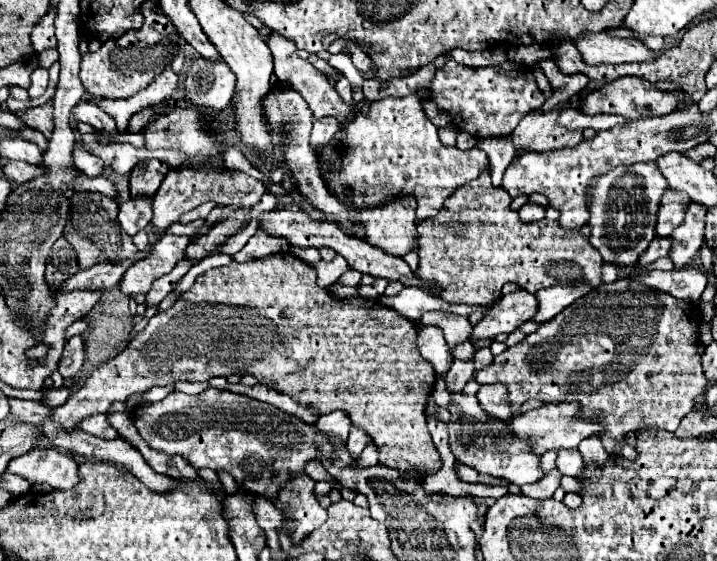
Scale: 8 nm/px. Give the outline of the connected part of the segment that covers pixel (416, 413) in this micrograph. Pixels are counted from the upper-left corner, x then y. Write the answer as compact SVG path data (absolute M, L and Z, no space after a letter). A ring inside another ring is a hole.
M290 252L270 254L244 264L232 262L200 274L194 286L172 308L152 316L148 326L116 358L96 368L64 406L52 410L52 416L58 426L70 430L86 416L108 412L114 400L126 400L130 394L154 386L166 386L176 380L206 382L212 376L252 374L260 384L288 394L298 404L312 406L320 414L344 410L352 424L372 438L380 464L398 470L418 468L432 474L440 470L442 462L426 428L424 408L436 376L432 364L422 358L416 338L418 326L394 308L380 306L362 296L340 300L326 288L320 288L314 268Z

